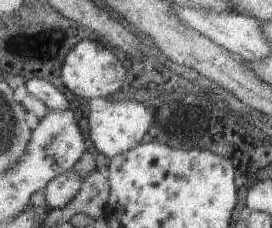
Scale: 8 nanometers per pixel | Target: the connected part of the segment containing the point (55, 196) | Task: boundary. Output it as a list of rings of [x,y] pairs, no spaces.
[[[72,169],[50,181],[45,188],[46,204],[51,210],[64,208],[82,190],[85,180]]]

